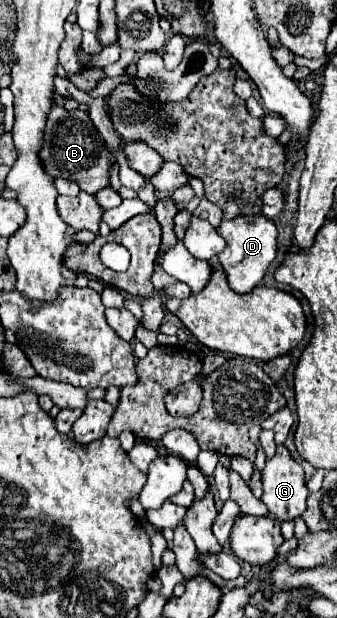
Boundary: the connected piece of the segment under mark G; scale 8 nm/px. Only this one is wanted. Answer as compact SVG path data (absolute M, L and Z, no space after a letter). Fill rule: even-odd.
M277 446L277 454L267 460L263 470L263 502L269 516L289 522L307 508L309 490L305 486L303 468L293 460L285 446Z

